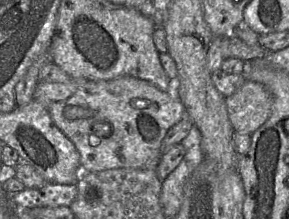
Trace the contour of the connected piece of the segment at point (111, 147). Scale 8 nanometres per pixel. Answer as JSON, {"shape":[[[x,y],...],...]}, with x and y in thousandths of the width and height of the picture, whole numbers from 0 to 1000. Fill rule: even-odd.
{"shape":[[[426,347],[388,365],[249,361],[235,379],[173,379],[135,370],[114,429],[114,452],[149,479],[166,507],[183,562],[256,658],[277,708],[277,781],[346,785],[381,772],[446,767],[543,767],[561,712],[561,644],[585,589],[644,530],[644,498],[609,438],[606,402],[595,420],[567,420],[512,370]],[[228,484],[277,484],[322,511],[308,539],[235,548],[221,521]],[[329,562],[363,562],[381,575],[377,612],[332,626],[318,603]]]}

